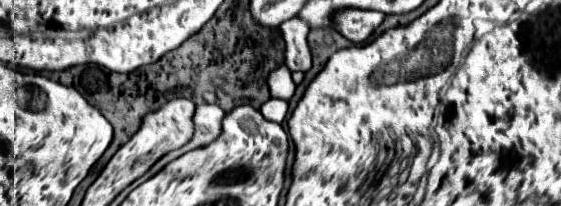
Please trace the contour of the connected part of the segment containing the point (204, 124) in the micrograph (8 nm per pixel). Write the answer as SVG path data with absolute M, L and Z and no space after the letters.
M203 103L197 107L195 111L195 135L191 137L191 141L183 147L185 151L193 151L199 147L205 147L209 143L213 143L219 135L221 135L221 121L225 117L225 111L221 107Z

